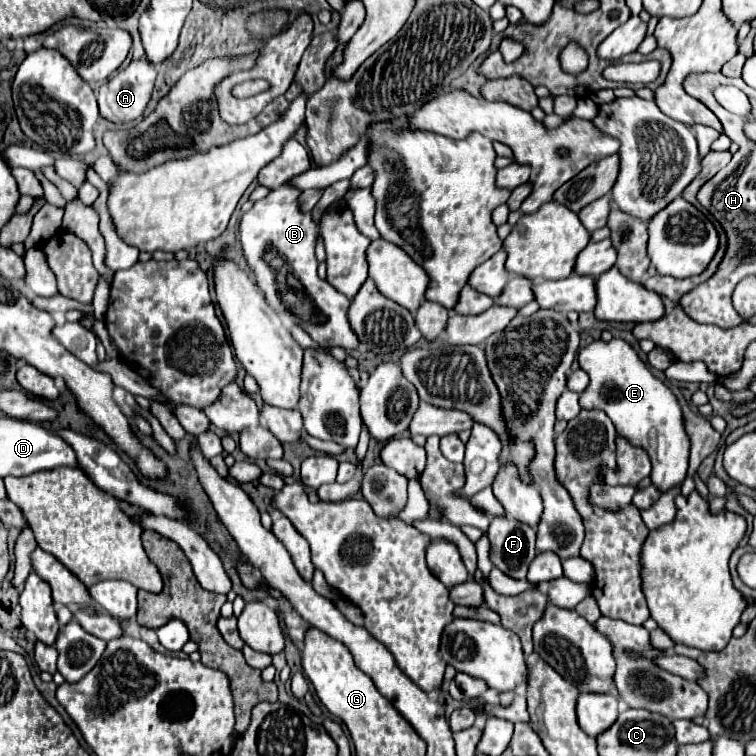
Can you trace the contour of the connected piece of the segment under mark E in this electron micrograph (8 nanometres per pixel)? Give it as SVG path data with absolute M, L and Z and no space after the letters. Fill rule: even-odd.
M601 339L593 341L579 349L577 359L591 379L589 387L581 393L581 409L605 411L623 439L647 451L653 465L653 485L657 485L663 493L681 485L687 475L691 443L685 431L681 405L673 391L649 371L637 351L623 339L611 339L607 343Z

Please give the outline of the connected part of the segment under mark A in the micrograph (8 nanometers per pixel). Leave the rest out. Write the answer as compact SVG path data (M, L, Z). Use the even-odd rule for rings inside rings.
M139 59L139 61L131 61L125 69L121 69L119 73L115 73L101 89L97 95L99 101L99 111L101 117L111 121L111 123L129 123L135 121L137 117L143 115L143 111L147 109L147 103L151 101L151 93L155 87L155 77L157 77L157 69L155 65L149 65L147 59Z

